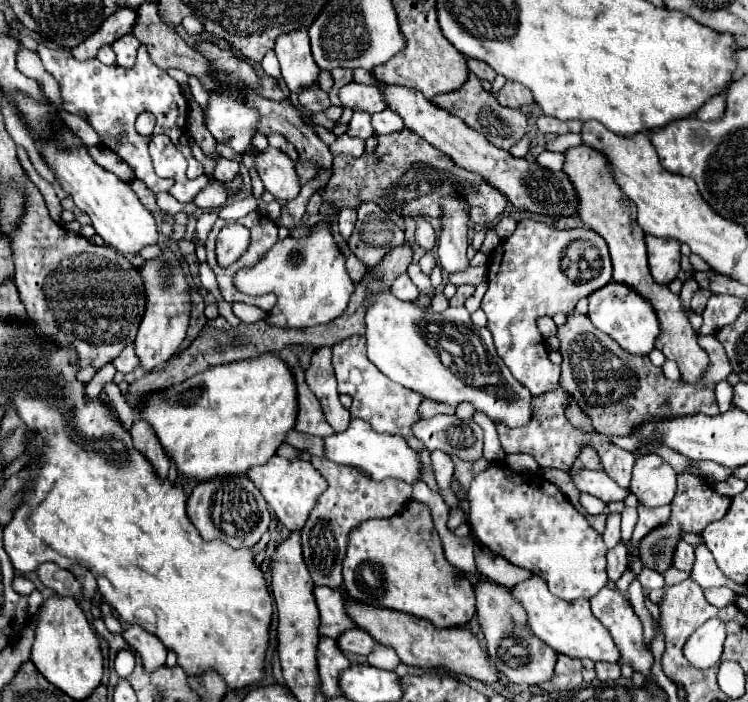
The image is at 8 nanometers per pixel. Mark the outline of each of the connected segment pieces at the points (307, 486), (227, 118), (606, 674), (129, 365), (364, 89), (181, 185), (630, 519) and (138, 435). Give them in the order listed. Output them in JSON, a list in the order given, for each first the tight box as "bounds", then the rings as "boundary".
[{"bounds":[248,455,328,531],"boundary":[[[274,455],[264,467],[252,467],[252,471],[248,471],[248,477],[256,483],[266,503],[274,509],[276,517],[286,525],[288,531],[302,531],[310,511],[316,507],[320,495],[328,489],[326,479],[308,461],[284,459],[278,455]]]},{"bounds":[206,89,256,153],"boundary":[[[236,89],[232,99],[224,99],[222,91],[220,95],[210,95],[206,111],[206,127],[214,139],[230,143],[238,153],[250,147],[250,139],[256,133],[256,113],[244,107],[240,91]]]},{"bounds":[596,663,620,681],"boundary":[[[596,663],[596,675],[600,681],[610,681],[620,677],[620,665],[618,663]]]},{"bounds":[112,345,138,373],"boundary":[[[128,345],[114,361],[112,361],[112,365],[116,367],[116,371],[120,371],[120,373],[130,373],[130,371],[134,371],[136,367],[138,367],[138,363],[136,363],[136,357],[134,357],[136,353],[134,353],[134,345]]]},{"bounds":[340,83,388,113],"boundary":[[[348,83],[340,89],[340,101],[344,107],[364,107],[366,111],[378,113],[384,111],[388,107],[384,95],[380,93],[378,87],[368,87],[368,85],[360,85],[360,83]]]},{"bounds":[168,175,210,203],"boundary":[[[200,175],[200,177],[196,177],[196,179],[184,179],[184,181],[176,181],[170,189],[168,189],[168,193],[176,199],[176,201],[180,201],[180,203],[192,203],[192,199],[194,199],[194,195],[200,191],[200,189],[204,189],[206,185],[210,183],[210,179],[206,177],[206,175]]]},{"bounds":[622,507,638,543],"boundary":[[[626,507],[626,509],[622,511],[622,539],[624,539],[626,543],[628,543],[630,537],[632,537],[636,519],[638,519],[638,511],[636,511],[636,507]]]},{"bounds":[132,419,170,477],"boundary":[[[136,419],[132,425],[132,439],[134,439],[134,447],[138,451],[142,451],[150,463],[154,463],[158,475],[166,477],[168,475],[168,467],[170,467],[170,459],[166,455],[166,451],[162,449],[158,437],[154,435],[154,429],[146,425],[144,419]]]}]

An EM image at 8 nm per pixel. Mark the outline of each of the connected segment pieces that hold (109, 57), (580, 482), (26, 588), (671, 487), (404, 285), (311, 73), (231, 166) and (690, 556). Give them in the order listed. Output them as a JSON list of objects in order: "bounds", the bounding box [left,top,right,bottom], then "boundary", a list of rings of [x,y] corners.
[{"bounds":[96,45,116,65],"boundary":[[[102,45],[100,51],[98,51],[98,55],[96,55],[96,59],[100,63],[104,63],[104,65],[114,65],[116,63],[116,55],[112,51],[112,45]]]},{"bounds":[574,469,630,503],"boundary":[[[582,469],[578,475],[574,475],[574,483],[580,491],[590,493],[598,499],[602,499],[604,503],[614,503],[614,501],[624,501],[630,491],[622,489],[616,485],[614,479],[610,479],[608,475],[604,475],[604,471],[588,471]]]},{"bounds":[14,575,36,595],"boundary":[[[18,575],[18,577],[14,579],[14,591],[16,591],[18,595],[30,595],[34,589],[36,589],[36,585],[34,585],[30,579],[26,579],[26,577],[22,577],[22,575]]]},{"bounds":[630,455,676,507],"boundary":[[[644,455],[636,459],[630,491],[644,507],[662,507],[674,499],[676,471],[658,455]]]},{"bounds":[390,273,418,299],"boundary":[[[408,273],[398,275],[398,277],[394,279],[390,291],[392,291],[396,297],[400,297],[400,299],[418,299],[418,289],[416,289],[416,285],[410,281]]]},{"bounds":[276,31,320,93],"boundary":[[[292,31],[288,35],[280,35],[276,41],[276,57],[280,61],[282,77],[290,93],[300,93],[302,89],[314,85],[320,75],[320,67],[316,67],[310,53],[308,31]]]},{"bounds":[214,159,238,181],"boundary":[[[220,159],[218,163],[216,163],[216,171],[214,171],[214,177],[218,179],[218,181],[232,181],[234,177],[236,177],[236,173],[238,173],[238,163],[236,161],[228,161],[228,159]]]},{"bounds":[672,539,694,571],"boundary":[[[680,539],[672,557],[672,567],[680,571],[692,571],[692,565],[694,565],[694,547]]]}]

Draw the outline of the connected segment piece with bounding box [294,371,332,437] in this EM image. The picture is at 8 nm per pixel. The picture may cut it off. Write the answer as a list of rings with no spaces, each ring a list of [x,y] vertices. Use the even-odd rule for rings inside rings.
[[[294,371],[294,377],[296,377],[296,385],[298,385],[298,405],[300,405],[296,429],[300,433],[308,433],[308,435],[316,435],[316,437],[330,437],[332,427],[324,419],[318,399],[304,383],[304,373]]]

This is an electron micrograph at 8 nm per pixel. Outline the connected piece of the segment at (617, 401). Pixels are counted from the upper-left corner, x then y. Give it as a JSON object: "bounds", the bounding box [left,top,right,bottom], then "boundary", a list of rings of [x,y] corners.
{"bounds":[558,311,732,437],"boundary":[[[572,311],[562,327],[558,327],[560,339],[560,355],[562,355],[562,375],[560,385],[566,389],[580,405],[580,409],[590,417],[592,427],[610,437],[628,437],[636,431],[636,425],[660,419],[674,419],[684,415],[718,415],[715,386],[719,381],[726,380],[732,373],[728,357],[720,341],[714,335],[706,335],[698,339],[700,345],[708,354],[709,363],[702,380],[691,385],[670,381],[664,377],[662,369],[652,365],[646,355],[630,355],[614,343],[612,337],[600,333],[592,321]]]}

